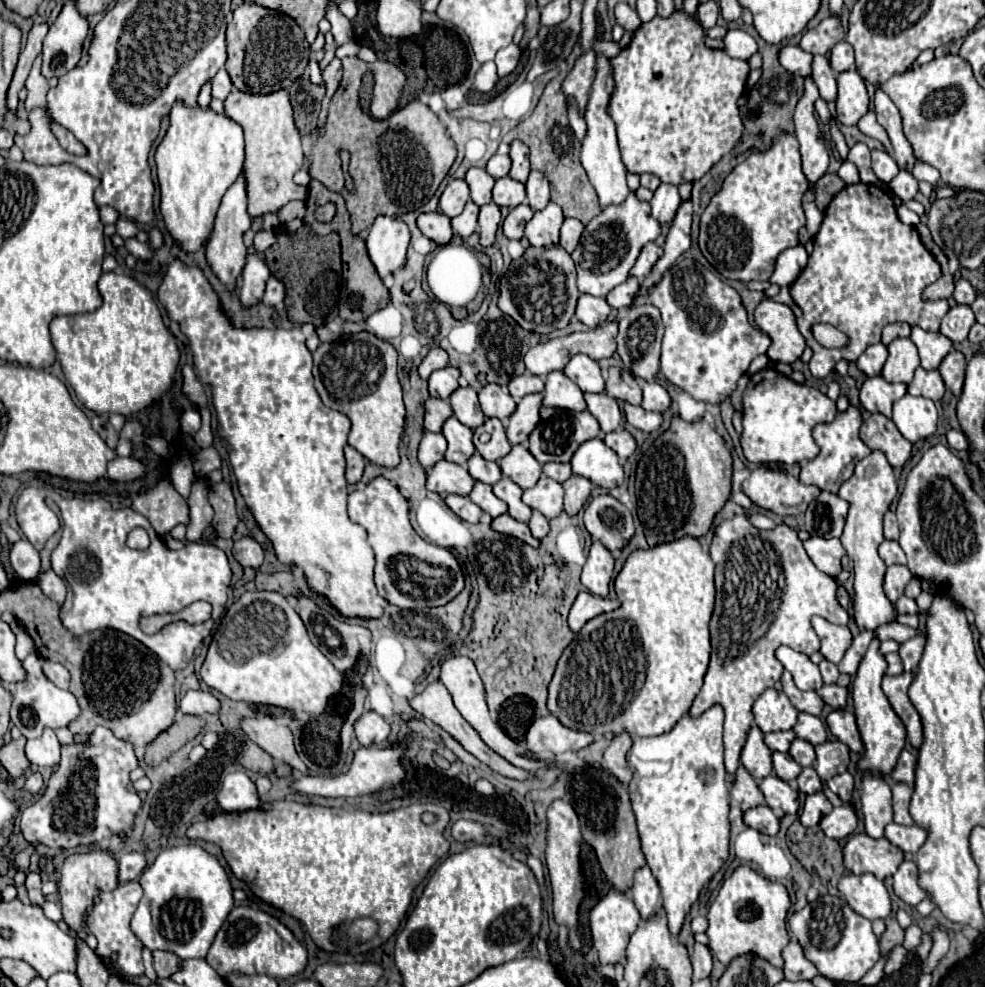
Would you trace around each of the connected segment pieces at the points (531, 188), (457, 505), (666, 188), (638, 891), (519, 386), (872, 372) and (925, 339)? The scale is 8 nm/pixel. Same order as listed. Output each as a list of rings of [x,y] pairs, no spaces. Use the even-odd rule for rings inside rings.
[[[538,170],[530,172],[530,178],[526,182],[526,194],[528,194],[528,206],[532,210],[542,210],[550,202],[550,184],[546,176]]]
[[[448,494],[444,496],[444,502],[450,506],[450,510],[454,510],[462,520],[466,522],[480,522],[480,516],[482,516],[482,508],[478,504],[474,504],[470,498],[466,496],[454,496],[454,494]]]
[[[660,184],[658,190],[654,192],[654,198],[650,200],[652,206],[652,216],[660,224],[672,224],[682,200],[678,194],[678,188],[672,184]]]
[[[640,868],[634,874],[634,886],[630,890],[630,896],[642,916],[642,922],[652,920],[660,910],[660,888],[654,880],[650,868]]]
[[[526,372],[526,374],[516,376],[514,380],[510,380],[508,388],[510,388],[510,394],[512,394],[514,402],[520,402],[520,398],[526,396],[526,394],[542,392],[544,390],[544,380],[540,376],[534,376],[534,374]]]
[[[878,342],[878,344],[872,344],[870,348],[866,348],[866,352],[856,360],[856,366],[866,376],[878,376],[882,372],[886,358],[888,358],[888,350],[882,342]]]
[[[918,326],[912,328],[910,340],[918,348],[920,366],[926,370],[936,370],[942,358],[952,350],[952,342],[946,336],[942,336],[940,332],[926,332]]]

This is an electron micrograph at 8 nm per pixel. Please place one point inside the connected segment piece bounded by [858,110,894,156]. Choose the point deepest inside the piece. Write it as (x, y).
(869, 125)

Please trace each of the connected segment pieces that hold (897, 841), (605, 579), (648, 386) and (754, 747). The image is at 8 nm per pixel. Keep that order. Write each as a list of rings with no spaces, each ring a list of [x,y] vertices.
[[[890,822],[886,826],[886,832],[884,836],[894,844],[898,846],[902,852],[908,852],[908,854],[916,854],[926,838],[928,838],[928,830],[924,830],[922,826],[918,824],[912,824],[912,826],[902,826],[902,824],[896,824],[896,822]]]
[[[594,542],[588,554],[588,560],[584,564],[582,570],[582,584],[592,592],[598,594],[602,598],[608,596],[608,586],[612,580],[612,572],[614,572],[614,558],[612,554],[602,548],[602,544]]]
[[[644,382],[642,392],[644,392],[642,408],[646,408],[646,410],[666,412],[670,408],[670,404],[672,404],[666,388],[662,388],[658,382]]]
[[[752,726],[748,740],[742,748],[742,766],[756,778],[762,780],[772,774],[772,750],[764,744],[764,734],[758,726]]]

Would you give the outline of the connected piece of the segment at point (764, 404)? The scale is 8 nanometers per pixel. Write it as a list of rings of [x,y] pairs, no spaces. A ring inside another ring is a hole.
[[[766,368],[750,376],[750,382],[744,390],[744,432],[742,432],[742,450],[748,462],[766,464],[798,464],[818,456],[820,448],[812,436],[814,426],[830,424],[836,418],[836,402],[816,388],[796,384],[790,378],[778,374],[774,368]]]

